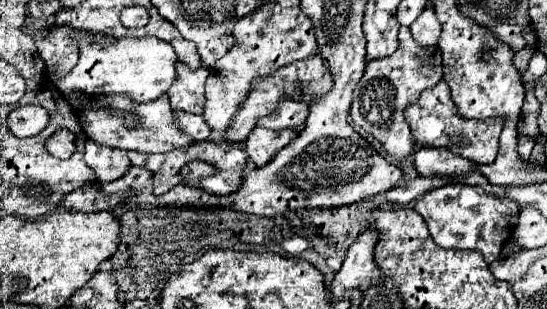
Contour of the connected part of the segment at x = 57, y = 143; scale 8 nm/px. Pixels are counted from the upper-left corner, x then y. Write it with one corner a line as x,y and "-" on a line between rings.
57,129
45,143
45,147
49,149
51,155
59,157
59,159
69,159
71,153
75,153
75,141
77,135
73,135
69,129

